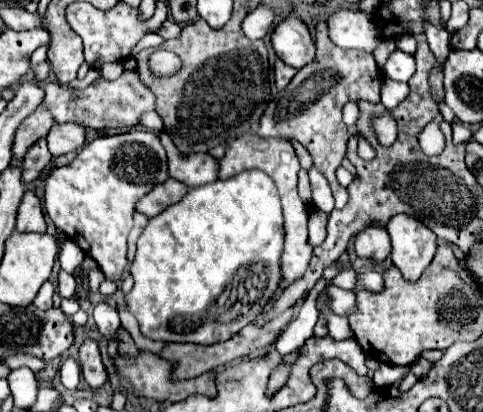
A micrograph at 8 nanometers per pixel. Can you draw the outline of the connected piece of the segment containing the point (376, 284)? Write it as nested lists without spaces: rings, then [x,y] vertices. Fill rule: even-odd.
[[[360,270],[358,272],[358,280],[354,286],[354,294],[358,294],[360,290],[366,292],[382,292],[384,290],[384,278],[380,274],[380,270]]]

